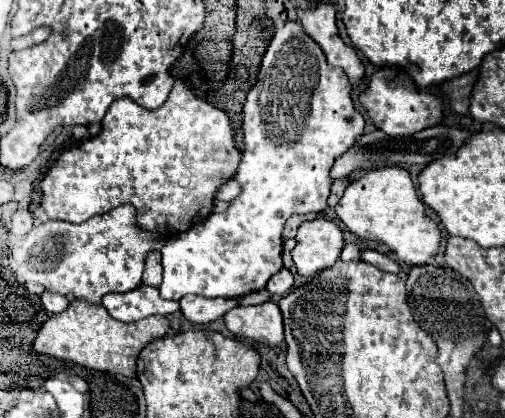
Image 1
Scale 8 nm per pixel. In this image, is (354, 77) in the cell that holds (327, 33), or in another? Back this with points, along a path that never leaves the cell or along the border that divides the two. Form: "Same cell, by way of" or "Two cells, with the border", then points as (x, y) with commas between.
Same cell, by way of (324, 40), (351, 60)

